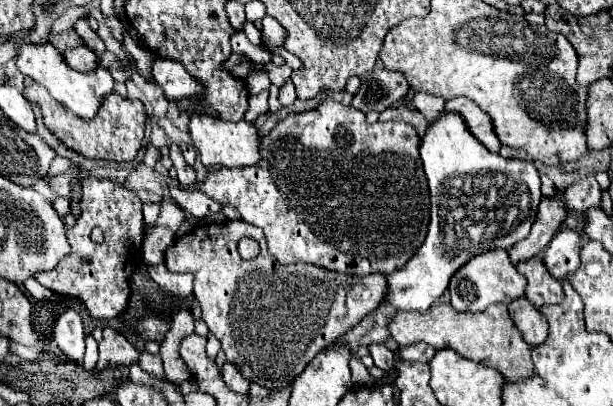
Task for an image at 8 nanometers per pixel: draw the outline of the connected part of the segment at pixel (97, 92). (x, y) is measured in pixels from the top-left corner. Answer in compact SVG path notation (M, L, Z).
M41 43L41 45L23 45L19 47L17 55L17 69L43 85L53 99L57 99L61 105L65 105L69 111L73 111L81 119L93 119L103 103L103 97L111 93L113 89L113 77L105 67L97 67L91 73L79 73L75 69L69 69L65 65L65 59L61 53L51 45L51 43Z

